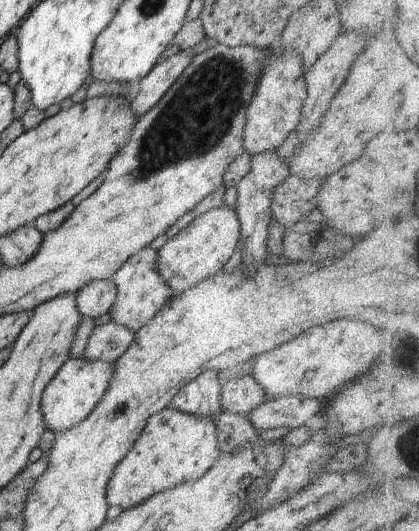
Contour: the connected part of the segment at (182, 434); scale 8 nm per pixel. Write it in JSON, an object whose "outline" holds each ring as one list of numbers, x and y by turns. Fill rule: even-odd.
{"outline":[[171,406,154,413,147,420,146,426,136,439,134,446,115,466,109,478,106,489,106,498,109,505,121,506,124,510,133,507,133,505,139,505,141,501,148,500,149,497,163,490,203,477,213,467,221,452,216,440,215,424,211,418,189,415]]}

